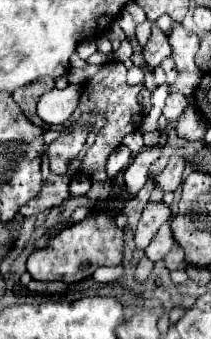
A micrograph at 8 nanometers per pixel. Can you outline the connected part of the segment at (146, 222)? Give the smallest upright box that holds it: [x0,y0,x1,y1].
[134,202,172,248]

